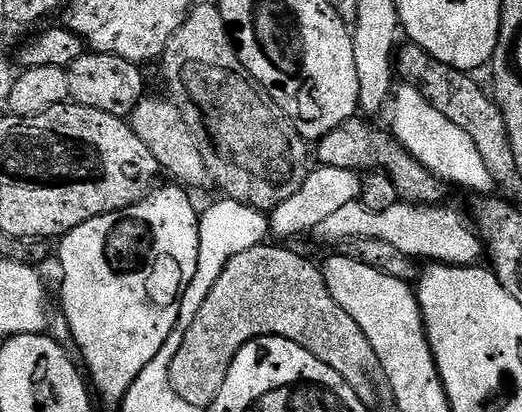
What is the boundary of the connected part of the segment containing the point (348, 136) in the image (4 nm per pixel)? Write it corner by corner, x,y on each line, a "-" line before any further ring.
353,118
342,122
342,126
330,130
330,134
320,137
318,141
318,147
320,147
319,163
326,168
379,170
391,177
405,201
421,204
437,203
441,199
441,177
429,171
427,165
416,160
396,139
395,135
389,134
387,131
384,133
382,129
375,128
374,125
367,124
366,121
360,119

